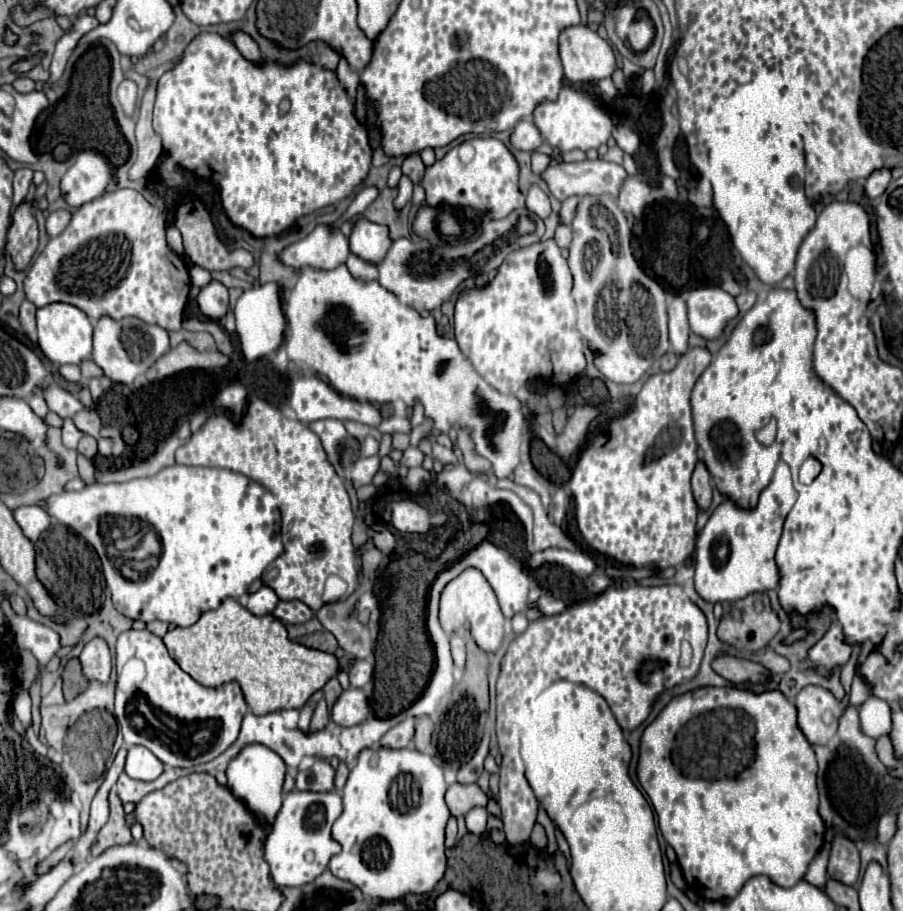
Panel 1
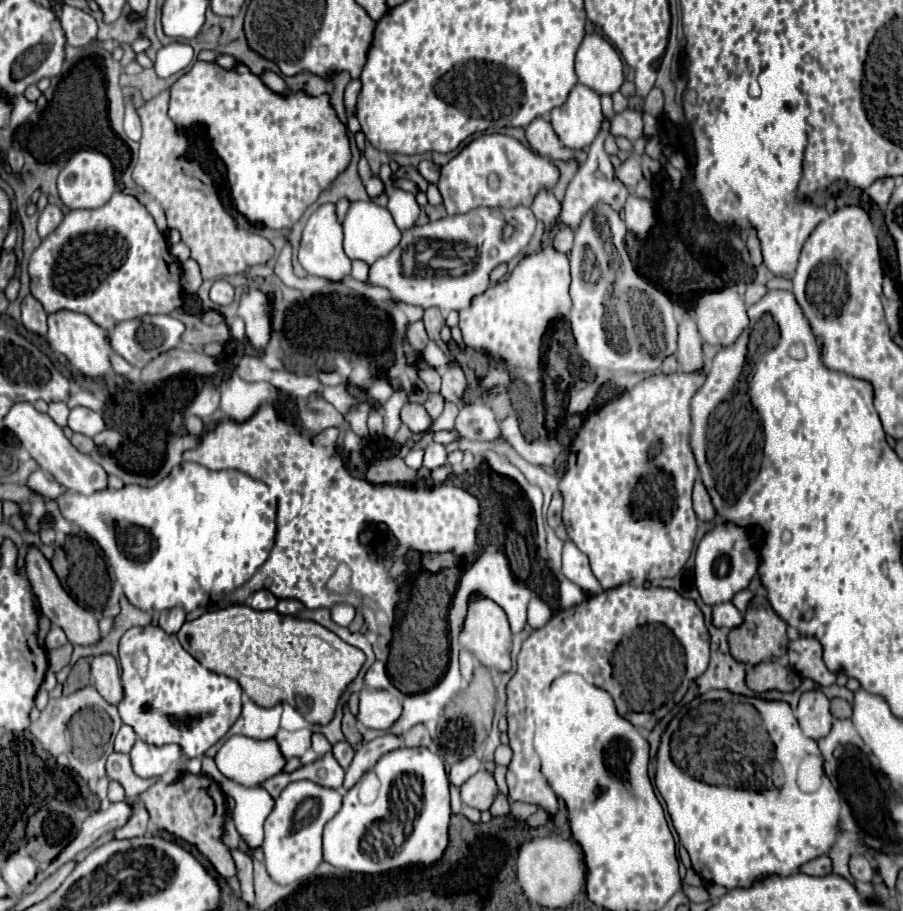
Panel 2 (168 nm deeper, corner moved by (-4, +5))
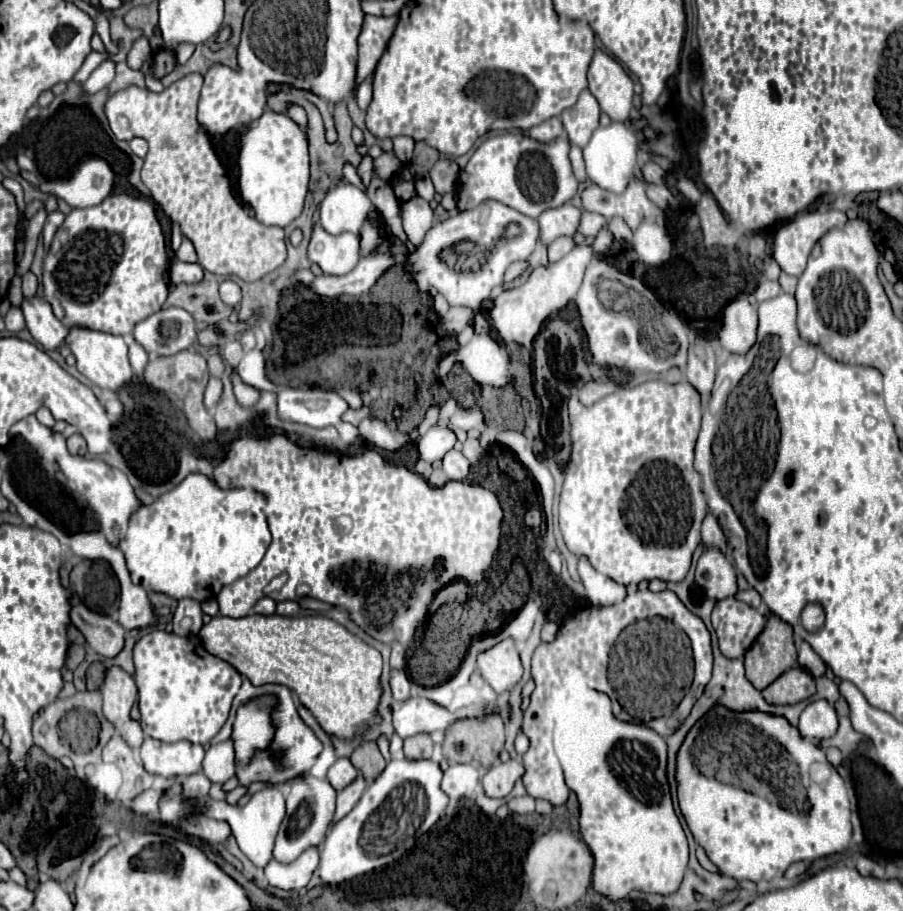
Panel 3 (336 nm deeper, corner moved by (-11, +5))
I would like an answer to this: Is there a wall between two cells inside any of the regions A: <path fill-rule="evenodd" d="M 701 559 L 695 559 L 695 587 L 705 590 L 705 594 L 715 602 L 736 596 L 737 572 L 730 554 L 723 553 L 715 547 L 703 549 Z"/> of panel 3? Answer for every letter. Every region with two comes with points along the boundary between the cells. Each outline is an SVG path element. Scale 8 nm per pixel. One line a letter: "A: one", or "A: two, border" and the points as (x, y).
A: one

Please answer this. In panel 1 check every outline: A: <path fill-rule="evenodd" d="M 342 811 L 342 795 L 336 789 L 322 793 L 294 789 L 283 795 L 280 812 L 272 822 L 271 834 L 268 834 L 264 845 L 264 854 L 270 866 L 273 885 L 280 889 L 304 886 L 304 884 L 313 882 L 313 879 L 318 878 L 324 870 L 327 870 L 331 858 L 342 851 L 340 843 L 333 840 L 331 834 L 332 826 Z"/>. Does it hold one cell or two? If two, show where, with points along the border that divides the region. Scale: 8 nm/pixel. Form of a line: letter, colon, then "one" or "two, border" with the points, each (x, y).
A: one

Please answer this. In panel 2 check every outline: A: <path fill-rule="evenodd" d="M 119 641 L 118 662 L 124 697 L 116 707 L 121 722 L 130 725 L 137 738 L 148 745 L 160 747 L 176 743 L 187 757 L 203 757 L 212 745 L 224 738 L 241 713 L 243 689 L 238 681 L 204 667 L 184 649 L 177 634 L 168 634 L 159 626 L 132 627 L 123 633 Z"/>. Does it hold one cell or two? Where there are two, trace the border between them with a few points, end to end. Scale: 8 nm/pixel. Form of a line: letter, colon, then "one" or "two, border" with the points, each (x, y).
A: one

